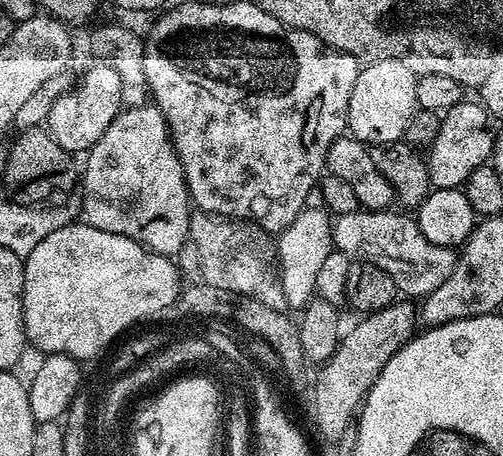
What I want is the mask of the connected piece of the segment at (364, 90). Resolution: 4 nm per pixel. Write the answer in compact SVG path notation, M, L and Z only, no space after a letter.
M373 60L364 63L357 74L353 95L349 97L347 126L350 135L368 146L400 143L417 111L416 74L396 60Z

